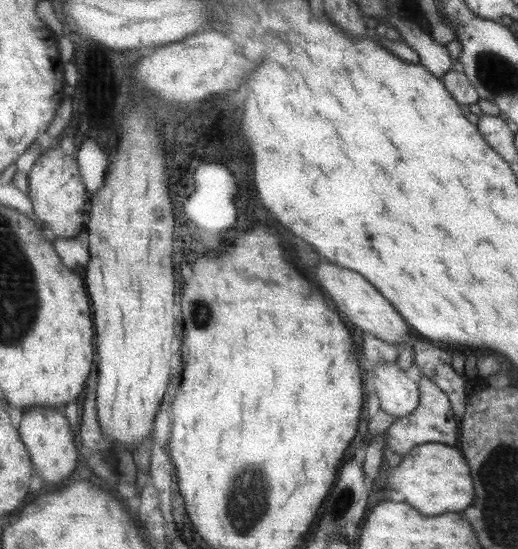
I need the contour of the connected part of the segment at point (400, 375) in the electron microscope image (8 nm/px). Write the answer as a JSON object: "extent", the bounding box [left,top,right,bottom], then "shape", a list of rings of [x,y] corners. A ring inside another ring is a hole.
{"extent":[374,362,422,420],"shape":[[[384,362],[374,372],[380,408],[394,420],[412,416],[422,406],[422,390],[416,372],[406,372],[398,362]]]}

